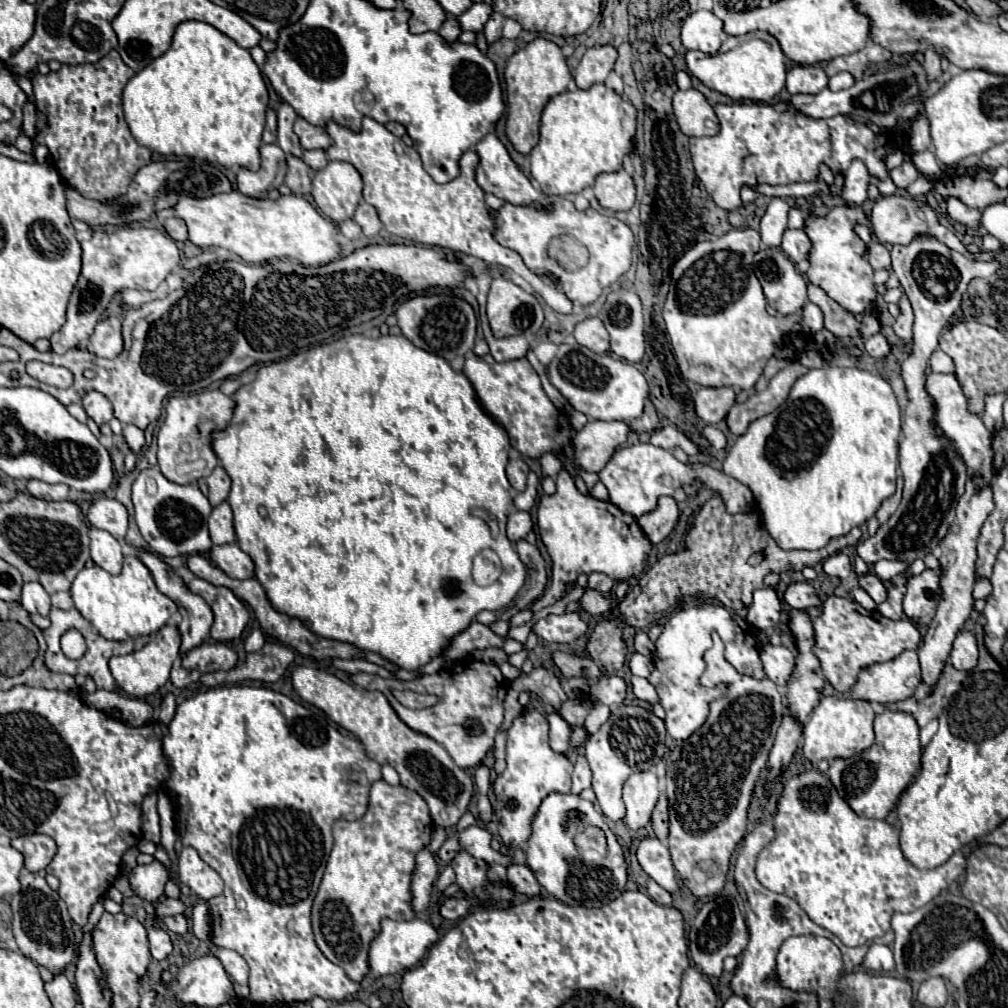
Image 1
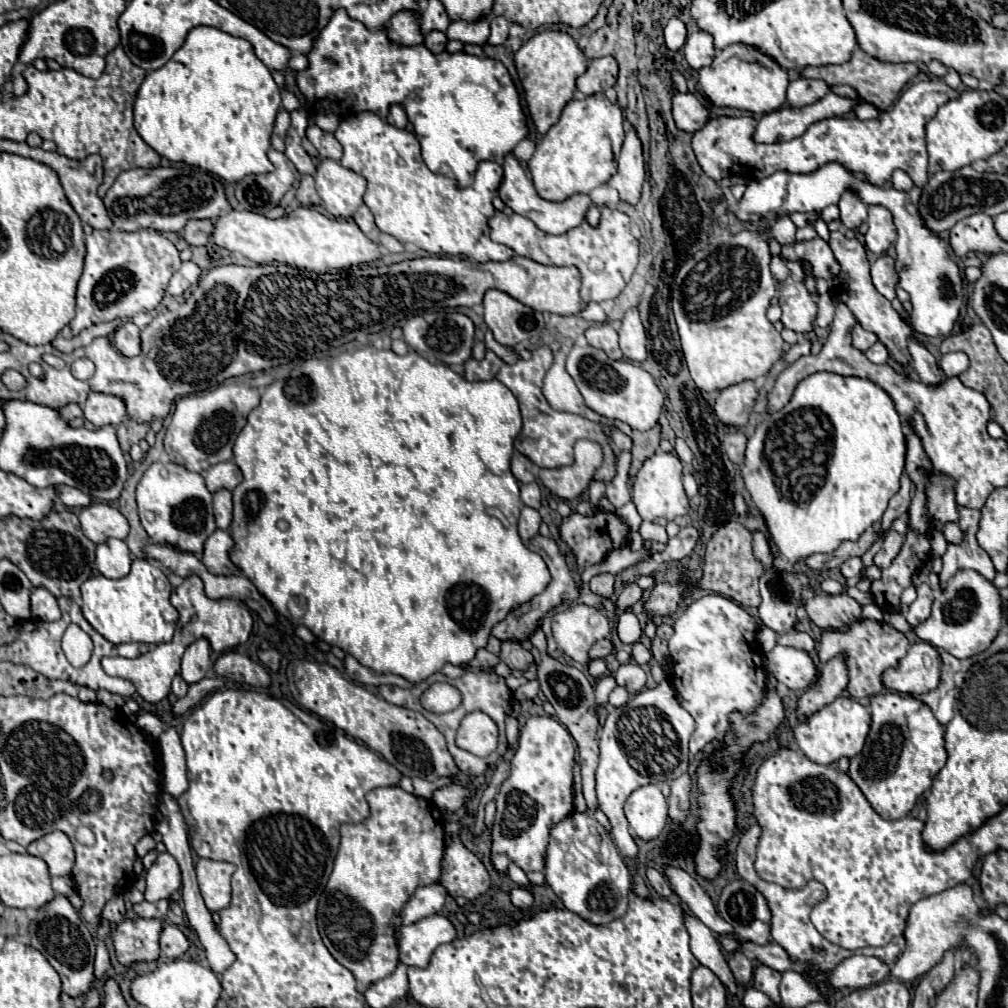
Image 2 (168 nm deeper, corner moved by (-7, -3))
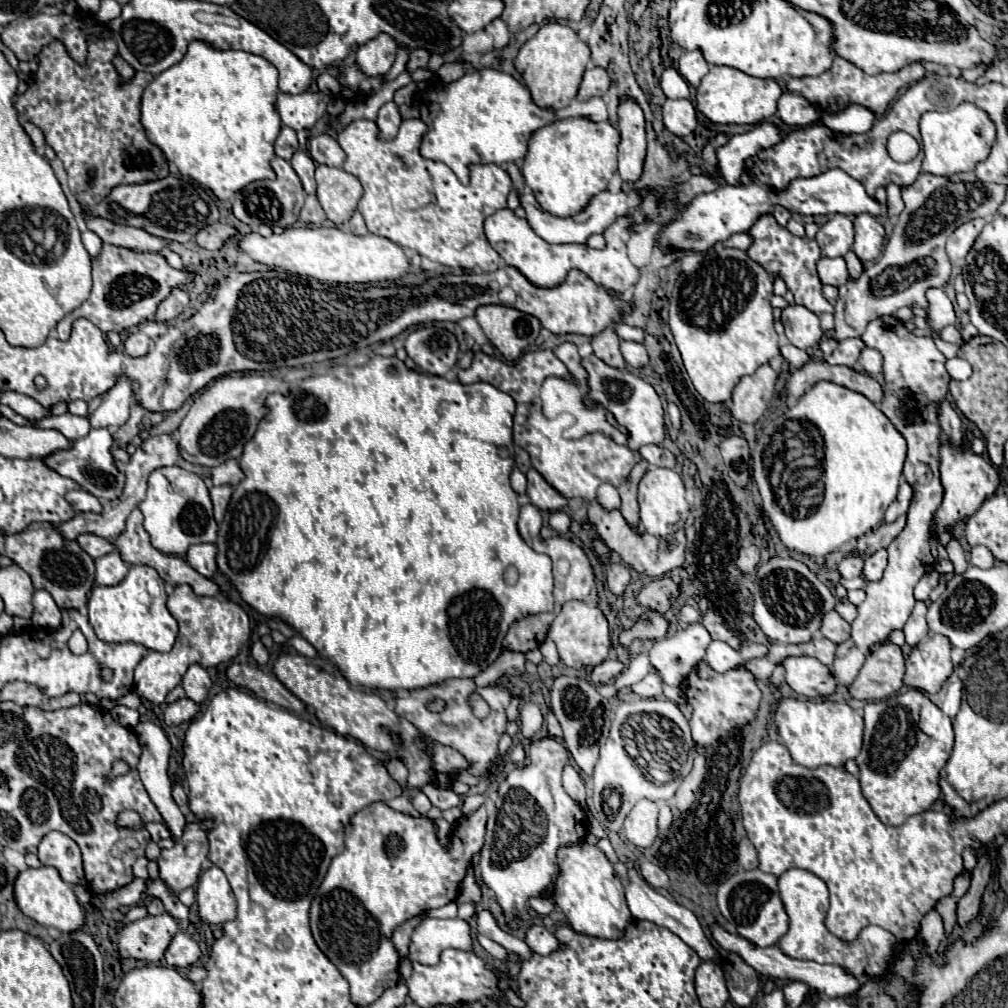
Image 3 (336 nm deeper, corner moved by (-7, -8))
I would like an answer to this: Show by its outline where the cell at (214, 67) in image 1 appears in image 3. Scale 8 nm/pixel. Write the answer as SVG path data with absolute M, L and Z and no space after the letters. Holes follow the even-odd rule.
M193 41L185 57L171 69L157 75L143 93L141 123L149 139L175 163L181 175L191 177L199 185L211 189L217 199L227 201L251 181L275 179L275 171L269 165L275 157L273 143L281 129L281 117L277 113L277 69L263 57L245 51L217 51L203 41Z

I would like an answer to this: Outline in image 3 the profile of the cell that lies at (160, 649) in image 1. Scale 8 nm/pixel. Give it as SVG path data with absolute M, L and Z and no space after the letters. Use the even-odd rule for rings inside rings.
M177 585L167 599L167 609L179 623L179 635L171 651L149 651L135 667L135 691L139 697L161 705L167 693L181 683L187 667L199 663L201 667L215 667L237 657L243 643L249 641L247 613L233 601L217 597L199 597L189 585Z

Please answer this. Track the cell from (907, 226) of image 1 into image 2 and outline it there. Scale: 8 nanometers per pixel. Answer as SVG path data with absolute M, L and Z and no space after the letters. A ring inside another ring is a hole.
M869 206L867 218L869 230L865 234L865 244L871 252L883 254L897 240L897 230L893 224L893 216L885 206Z

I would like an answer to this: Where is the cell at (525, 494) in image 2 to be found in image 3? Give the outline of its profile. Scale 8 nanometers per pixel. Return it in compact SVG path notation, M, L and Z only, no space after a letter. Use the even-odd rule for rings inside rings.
M513 467L513 473L511 473L511 487L513 487L513 491L515 491L515 493L525 495L527 479L525 479L525 475L523 475L523 473L521 473L517 467Z

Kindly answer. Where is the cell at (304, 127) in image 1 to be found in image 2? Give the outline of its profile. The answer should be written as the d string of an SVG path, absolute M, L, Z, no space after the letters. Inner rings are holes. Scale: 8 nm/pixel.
M309 122L309 126L307 126L307 138L317 148L317 152L321 154L321 158L331 158L331 160L339 160L341 158L343 146L339 144L339 140L331 132L325 132L317 124Z

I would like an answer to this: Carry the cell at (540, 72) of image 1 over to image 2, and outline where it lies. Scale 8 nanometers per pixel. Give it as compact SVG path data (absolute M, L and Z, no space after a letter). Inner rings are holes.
M541 32L525 42L515 54L515 68L525 92L529 116L539 134L545 134L559 118L563 106L573 98L575 80L585 72L585 54L565 32Z

